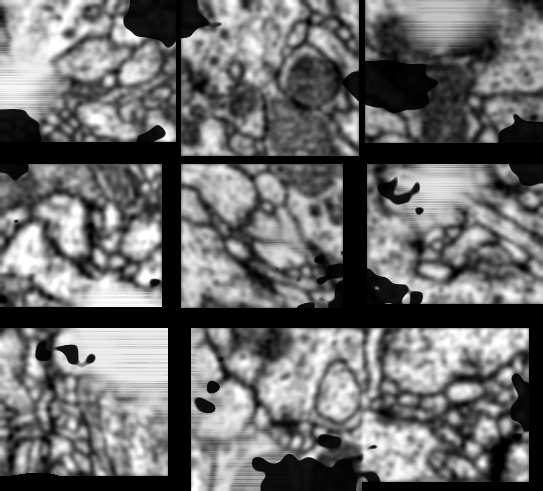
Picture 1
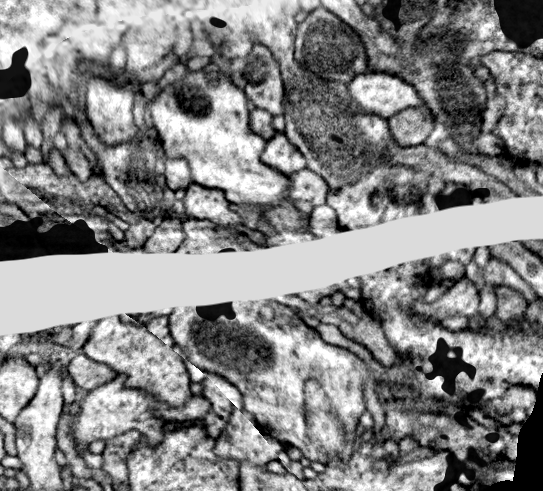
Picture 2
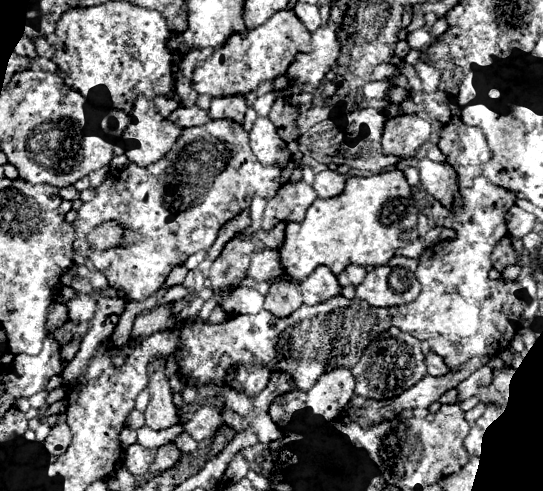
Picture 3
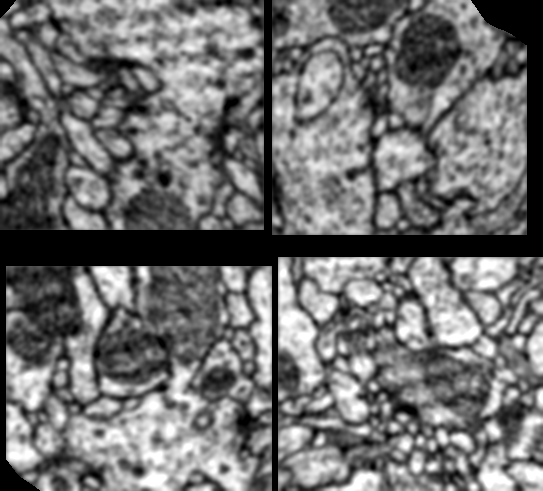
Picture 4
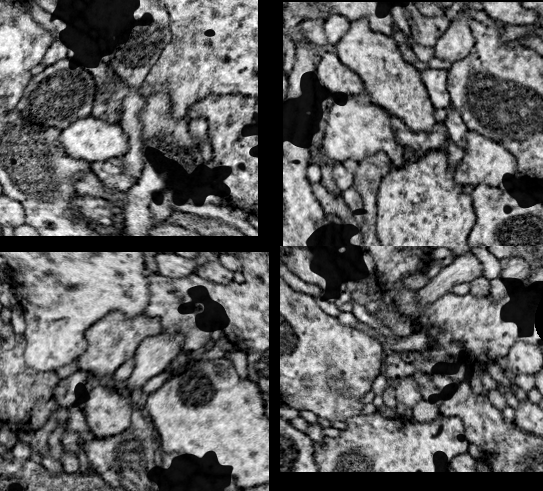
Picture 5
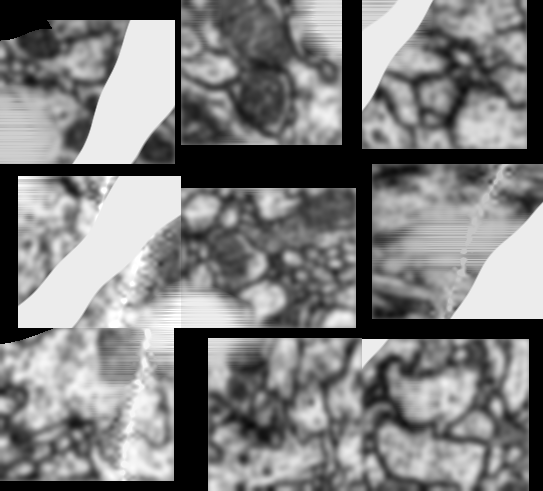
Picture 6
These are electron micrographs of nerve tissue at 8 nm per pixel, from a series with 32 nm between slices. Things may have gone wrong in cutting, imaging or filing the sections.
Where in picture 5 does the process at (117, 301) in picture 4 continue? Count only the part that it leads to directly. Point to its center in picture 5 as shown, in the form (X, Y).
(89, 142)

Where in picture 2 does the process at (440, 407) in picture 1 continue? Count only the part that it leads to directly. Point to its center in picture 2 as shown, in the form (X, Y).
(425, 437)

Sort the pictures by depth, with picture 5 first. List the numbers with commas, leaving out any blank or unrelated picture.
5, 3, 2, 6, 1, 4

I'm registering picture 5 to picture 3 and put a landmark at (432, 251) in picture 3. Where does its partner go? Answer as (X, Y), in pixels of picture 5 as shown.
(237, 341)

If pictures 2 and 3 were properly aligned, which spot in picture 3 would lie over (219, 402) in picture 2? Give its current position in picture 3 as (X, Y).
(184, 116)

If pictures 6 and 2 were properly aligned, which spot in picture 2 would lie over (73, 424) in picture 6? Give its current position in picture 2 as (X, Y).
(395, 459)

